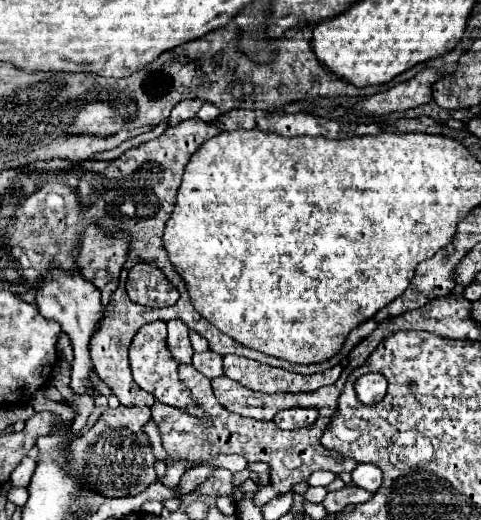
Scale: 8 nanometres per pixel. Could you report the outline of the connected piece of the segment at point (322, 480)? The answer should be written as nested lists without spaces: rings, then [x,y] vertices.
[[[314,472],[308,478],[308,486],[328,486],[334,478],[336,478],[336,474],[332,474],[332,472]]]

